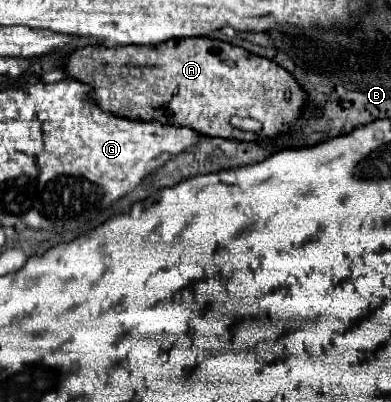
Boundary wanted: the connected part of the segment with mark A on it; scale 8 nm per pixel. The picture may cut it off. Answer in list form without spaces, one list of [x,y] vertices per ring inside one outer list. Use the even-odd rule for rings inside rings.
[[[200,37],[200,39],[172,39],[158,45],[144,45],[144,47],[106,47],[106,45],[86,45],[82,49],[76,49],[68,55],[64,63],[64,73],[68,77],[74,77],[80,83],[86,83],[92,87],[92,101],[104,109],[112,111],[120,117],[132,117],[132,119],[156,119],[166,125],[180,125],[190,127],[196,133],[212,135],[212,137],[226,137],[226,139],[250,139],[250,133],[244,133],[236,127],[232,127],[230,119],[234,115],[238,117],[252,117],[262,123],[262,137],[276,137],[280,131],[288,129],[294,119],[298,117],[298,111],[302,109],[302,103],[306,99],[302,87],[292,79],[292,75],[278,67],[270,59],[262,59],[258,55],[248,53],[242,47]]]

